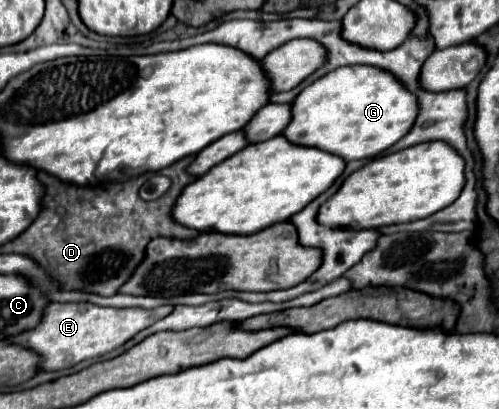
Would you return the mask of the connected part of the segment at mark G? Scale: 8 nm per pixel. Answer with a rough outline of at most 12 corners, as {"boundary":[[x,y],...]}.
{"boundary":[[346,65],[294,99],[282,135],[346,161],[412,129],[418,97]]}

